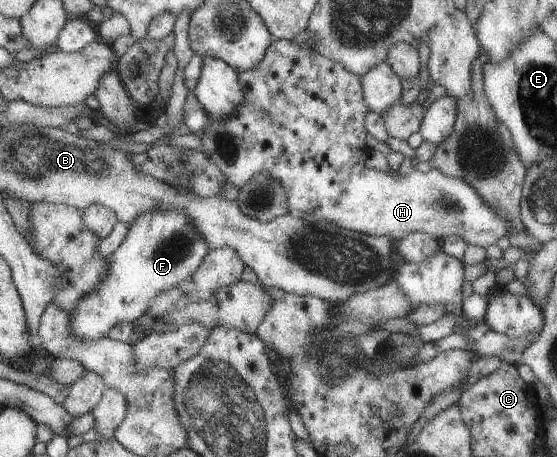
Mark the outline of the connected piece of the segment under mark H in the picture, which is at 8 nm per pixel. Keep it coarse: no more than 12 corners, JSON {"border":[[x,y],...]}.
{"border":[[364,167],[302,213],[396,241],[487,248],[508,221],[462,178]]}

